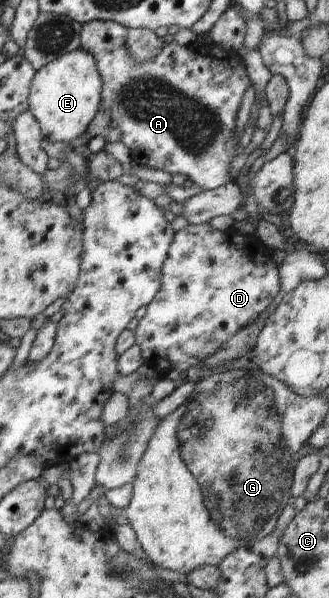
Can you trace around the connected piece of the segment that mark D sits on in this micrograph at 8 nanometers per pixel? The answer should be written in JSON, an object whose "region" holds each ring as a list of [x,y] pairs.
{"region":[[[189,224],[183,230],[174,232],[173,241],[163,262],[160,277],[161,287],[153,301],[146,305],[147,313],[139,319],[139,324],[135,330],[136,344],[141,348],[145,363],[159,371],[161,376],[167,375],[171,369],[177,369],[180,373],[187,374],[189,371],[192,372],[194,368],[197,368],[200,362],[204,362],[205,359],[217,352],[221,345],[229,341],[240,329],[255,321],[256,317],[269,307],[269,304],[277,297],[277,293],[280,290],[278,265],[275,263],[275,260],[271,259],[271,255],[273,255],[273,251],[267,249],[267,246],[265,247],[263,243],[259,243],[259,238],[256,234],[243,235],[234,227],[226,231],[220,231],[214,229],[211,224]]]}

